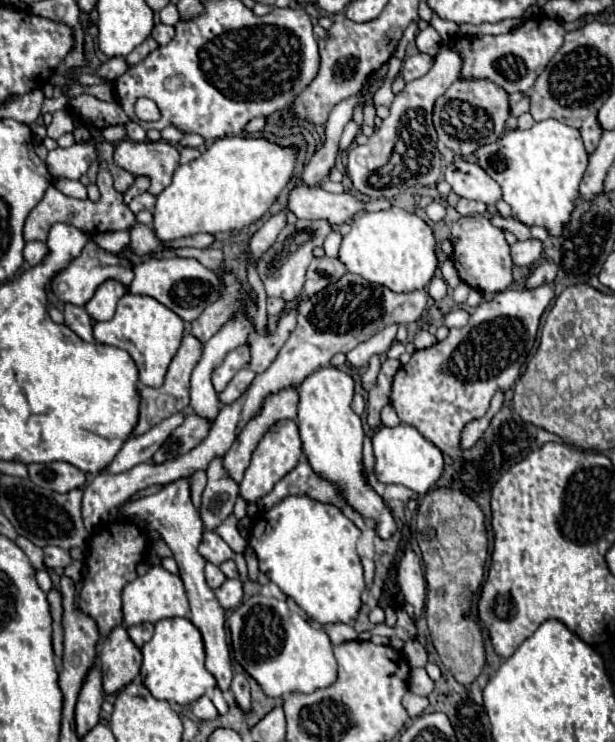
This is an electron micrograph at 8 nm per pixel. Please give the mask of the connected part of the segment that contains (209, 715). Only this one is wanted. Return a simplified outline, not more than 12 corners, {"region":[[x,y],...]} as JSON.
{"region":[[208,696],[192,704],[192,712],[200,720],[214,720],[216,706]]}

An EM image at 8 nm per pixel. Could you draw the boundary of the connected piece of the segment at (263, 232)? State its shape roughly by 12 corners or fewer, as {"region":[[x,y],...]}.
{"region":[[286,210],[272,216],[252,236],[250,250],[256,258],[274,244],[286,226]]}

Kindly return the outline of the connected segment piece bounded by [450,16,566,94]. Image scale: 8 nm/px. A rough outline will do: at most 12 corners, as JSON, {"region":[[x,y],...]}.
{"region":[[558,20],[462,36],[460,80],[528,92],[562,46]]}

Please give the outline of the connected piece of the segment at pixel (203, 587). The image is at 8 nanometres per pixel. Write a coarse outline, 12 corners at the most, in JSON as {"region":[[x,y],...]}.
{"region":[[190,482],[128,500],[114,514],[146,522],[174,552],[190,622],[220,690],[232,682],[226,614],[198,554],[204,524]]}

